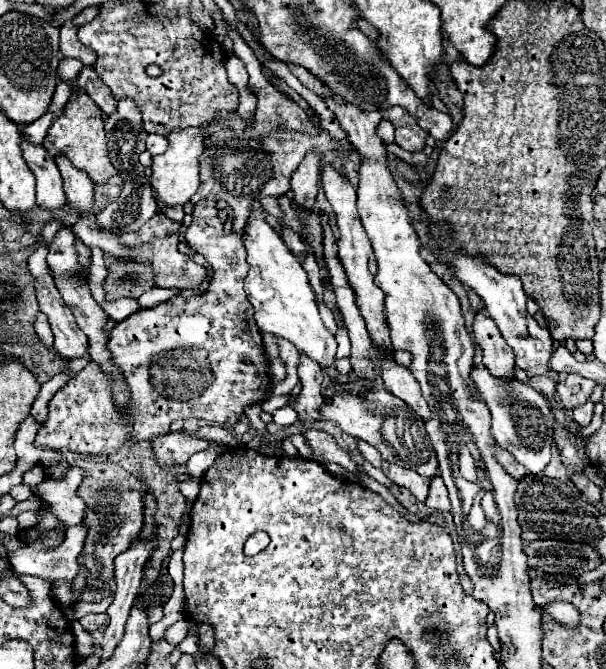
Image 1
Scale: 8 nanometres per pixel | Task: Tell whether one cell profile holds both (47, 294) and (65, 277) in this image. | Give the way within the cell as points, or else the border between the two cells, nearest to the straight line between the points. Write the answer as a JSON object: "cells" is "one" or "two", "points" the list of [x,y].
{"cells":"two","points":[[49,245],[47,263],[54,275],[56,288],[60,291],[61,297],[69,306],[72,314],[74,314],[79,329],[85,334]]}

